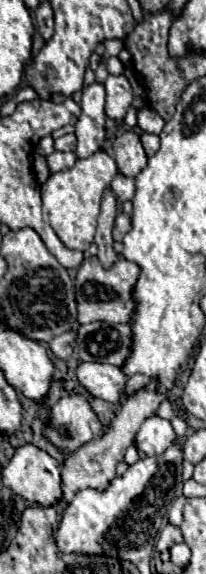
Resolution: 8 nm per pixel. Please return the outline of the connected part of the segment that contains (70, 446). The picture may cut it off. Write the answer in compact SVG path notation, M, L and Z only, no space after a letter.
M82 396L62 398L52 408L50 424L44 428L44 436L68 452L74 452L82 444L100 438L102 434L104 426L90 408L88 400Z

